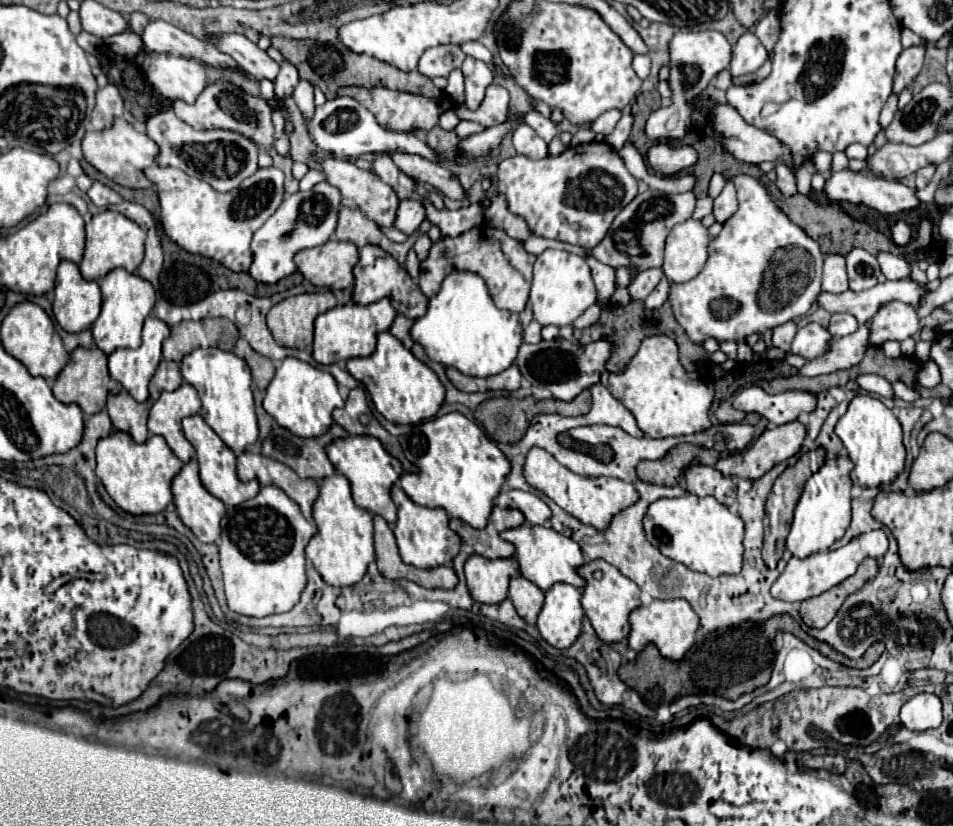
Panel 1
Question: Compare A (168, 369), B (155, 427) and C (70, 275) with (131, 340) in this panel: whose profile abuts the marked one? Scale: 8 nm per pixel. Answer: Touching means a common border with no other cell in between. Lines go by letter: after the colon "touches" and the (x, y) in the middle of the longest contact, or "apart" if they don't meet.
A: apart
B: apart
C: touches (100, 305)

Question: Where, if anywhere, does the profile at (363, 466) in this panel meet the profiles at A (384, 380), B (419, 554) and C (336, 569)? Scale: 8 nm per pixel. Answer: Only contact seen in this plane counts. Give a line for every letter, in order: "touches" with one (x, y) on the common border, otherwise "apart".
A: apart
B: touches (394, 504)
C: touches (352, 495)

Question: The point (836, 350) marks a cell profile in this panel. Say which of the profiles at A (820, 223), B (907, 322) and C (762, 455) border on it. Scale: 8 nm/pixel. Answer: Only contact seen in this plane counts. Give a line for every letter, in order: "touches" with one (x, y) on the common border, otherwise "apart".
A: apart
B: touches (868, 333)
C: apart

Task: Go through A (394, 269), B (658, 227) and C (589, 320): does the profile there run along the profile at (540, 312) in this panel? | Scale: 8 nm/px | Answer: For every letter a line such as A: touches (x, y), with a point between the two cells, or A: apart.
A: apart
B: touches (560, 249)
C: touches (582, 313)

